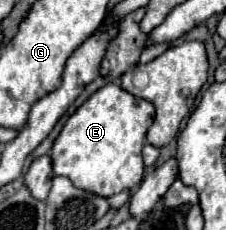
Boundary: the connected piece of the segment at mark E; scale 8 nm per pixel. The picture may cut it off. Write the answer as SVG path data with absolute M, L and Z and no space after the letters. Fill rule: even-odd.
M110 82L96 90L64 124L52 146L54 174L66 176L76 188L110 198L122 190L132 190L142 182L142 146L152 126L154 104L132 96L120 84Z

